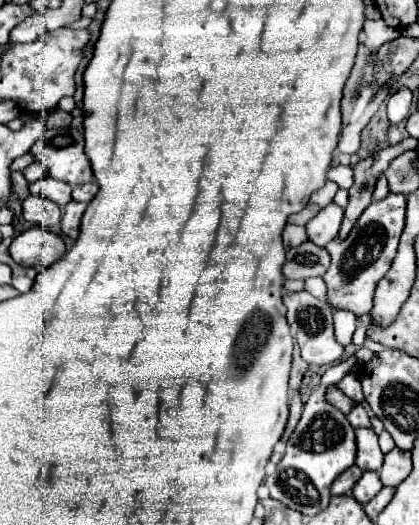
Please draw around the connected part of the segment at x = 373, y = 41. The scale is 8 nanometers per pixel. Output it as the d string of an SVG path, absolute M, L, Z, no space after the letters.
M381 18L379 20L367 20L365 22L365 34L367 34L367 40L365 44L369 46L371 50L371 56L375 56L375 52L389 40L395 40L399 36L397 30L393 30L391 26L387 26Z

